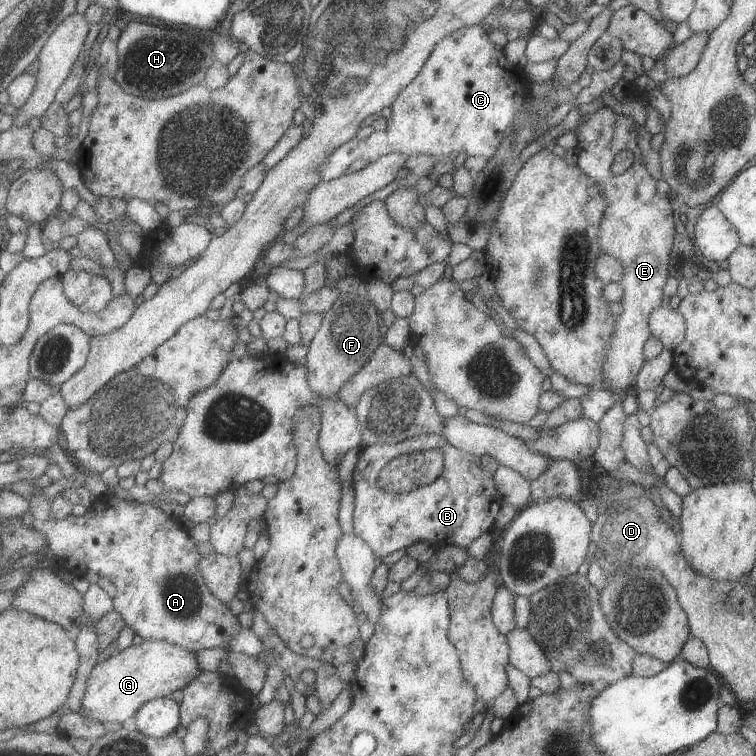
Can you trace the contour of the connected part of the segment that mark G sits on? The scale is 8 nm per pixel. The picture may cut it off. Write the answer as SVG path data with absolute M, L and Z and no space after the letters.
M144 641L122 651L113 651L110 658L95 665L87 683L86 696L82 700L84 709L79 714L88 721L98 722L107 727L112 725L119 727L129 718L133 718L146 702L159 697L169 697L175 690L183 691L202 672L197 653L167 641Z

